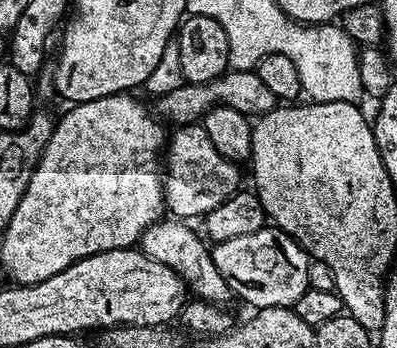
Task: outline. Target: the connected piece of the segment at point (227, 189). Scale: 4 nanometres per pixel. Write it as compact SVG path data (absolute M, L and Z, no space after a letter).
M202 124L180 126L174 133L165 146L165 169L161 174L163 204L180 220L199 220L213 212L217 204L225 204L225 200L232 198L240 189L240 167L225 160L225 156L213 148L213 140L209 140L209 132L205 132Z

